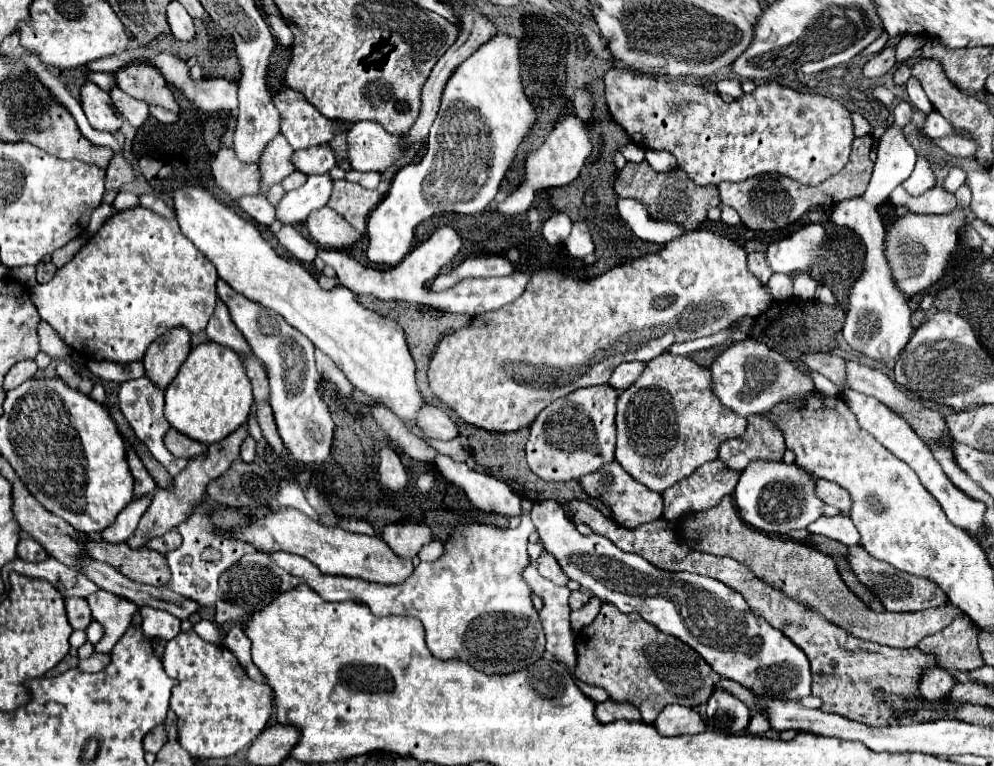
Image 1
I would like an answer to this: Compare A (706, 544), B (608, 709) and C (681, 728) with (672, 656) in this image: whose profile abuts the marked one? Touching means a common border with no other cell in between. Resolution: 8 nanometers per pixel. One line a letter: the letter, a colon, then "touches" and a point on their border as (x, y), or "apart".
A: apart
B: touches (630, 704)
C: touches (673, 704)

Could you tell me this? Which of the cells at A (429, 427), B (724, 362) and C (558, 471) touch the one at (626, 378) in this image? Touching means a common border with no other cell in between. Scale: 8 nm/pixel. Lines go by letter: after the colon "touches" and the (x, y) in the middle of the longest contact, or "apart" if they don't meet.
A: apart
B: apart
C: touches (614, 386)

